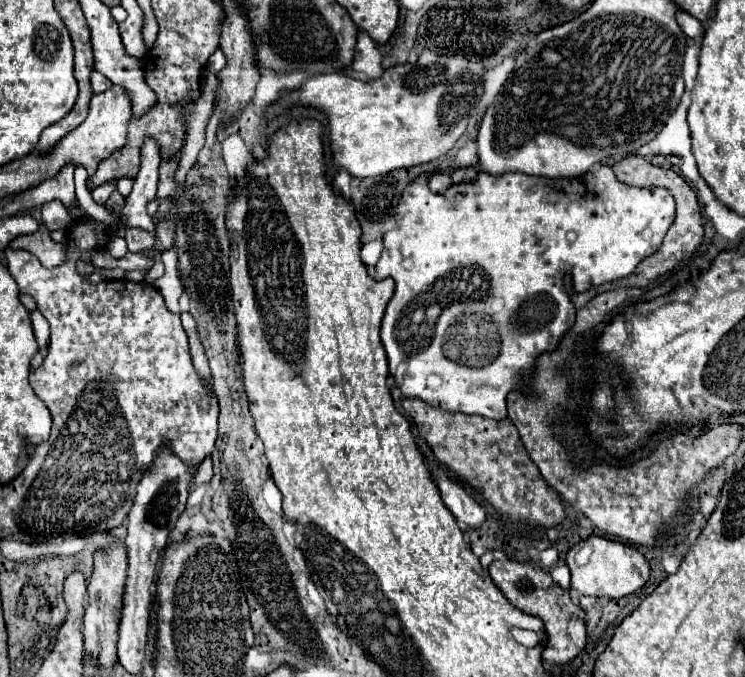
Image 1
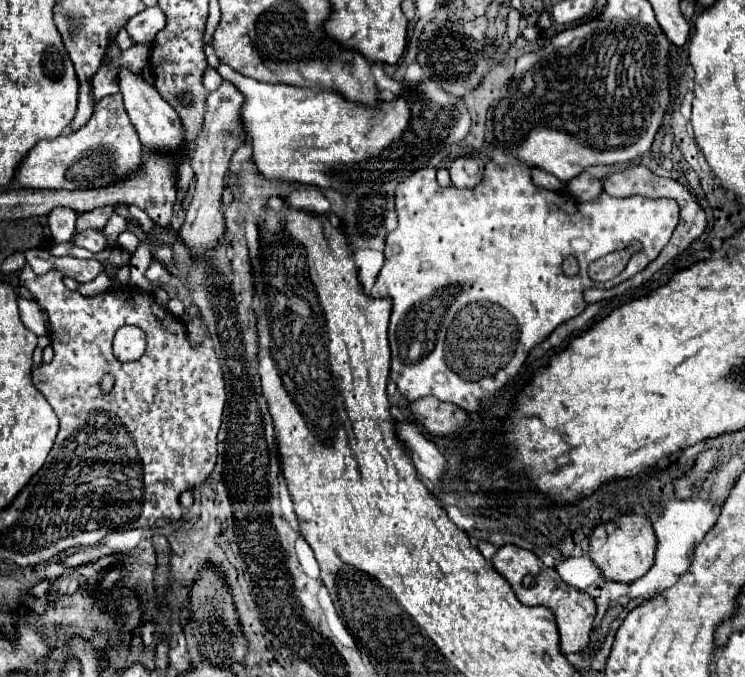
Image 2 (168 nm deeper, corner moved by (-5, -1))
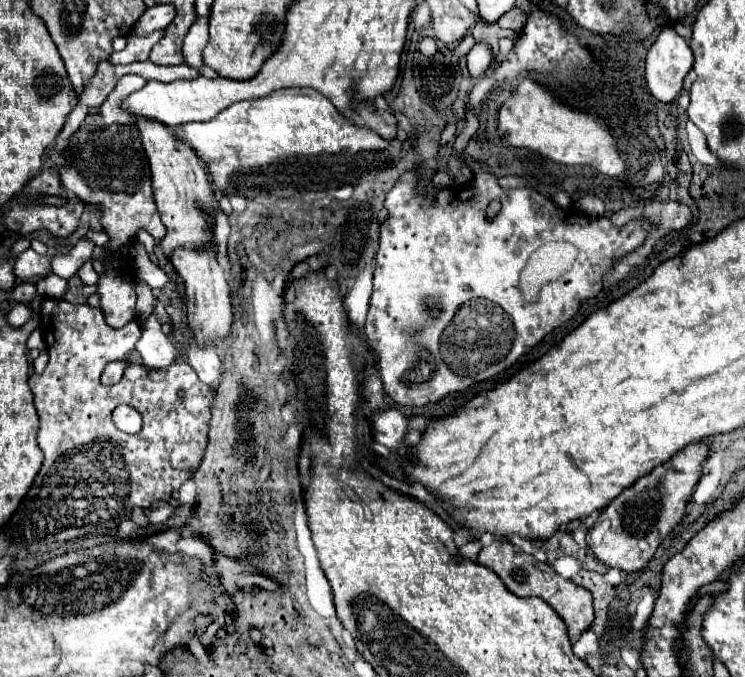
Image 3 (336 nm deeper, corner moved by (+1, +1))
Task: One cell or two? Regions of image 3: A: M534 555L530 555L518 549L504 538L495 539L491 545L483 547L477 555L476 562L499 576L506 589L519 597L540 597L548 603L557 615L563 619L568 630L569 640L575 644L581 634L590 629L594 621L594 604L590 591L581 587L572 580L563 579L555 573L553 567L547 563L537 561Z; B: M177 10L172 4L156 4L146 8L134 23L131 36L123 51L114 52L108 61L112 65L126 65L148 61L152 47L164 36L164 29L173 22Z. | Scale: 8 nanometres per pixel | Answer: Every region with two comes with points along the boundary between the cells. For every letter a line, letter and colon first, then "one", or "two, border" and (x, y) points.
A: one
B: two, border (163, 30), (156, 29), (143, 36), (131, 35)

